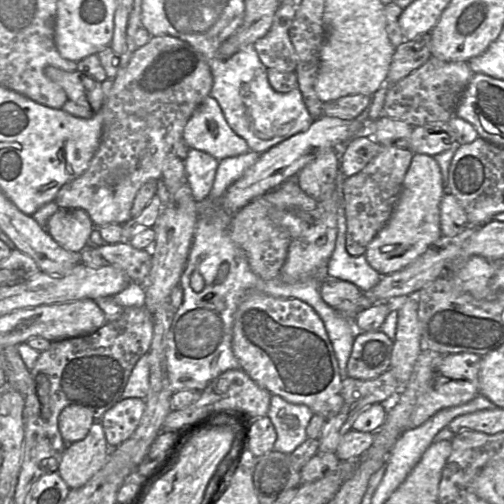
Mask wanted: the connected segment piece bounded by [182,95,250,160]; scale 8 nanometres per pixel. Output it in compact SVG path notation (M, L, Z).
M205 97L185 125L182 139L189 148L204 151L217 160L247 153L247 142L228 125L217 101Z

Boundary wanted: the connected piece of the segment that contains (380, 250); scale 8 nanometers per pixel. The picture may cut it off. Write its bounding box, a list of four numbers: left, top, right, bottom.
[365,154,443,276]

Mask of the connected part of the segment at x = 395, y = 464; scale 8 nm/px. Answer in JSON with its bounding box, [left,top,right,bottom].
[384,395,497,499]

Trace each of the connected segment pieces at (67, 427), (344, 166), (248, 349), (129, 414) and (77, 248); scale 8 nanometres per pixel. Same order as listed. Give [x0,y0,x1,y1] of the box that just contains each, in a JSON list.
[[58,405,94,444],[340,136,381,177],[232,291,342,419],[100,398,145,448],[46,209,95,253]]

